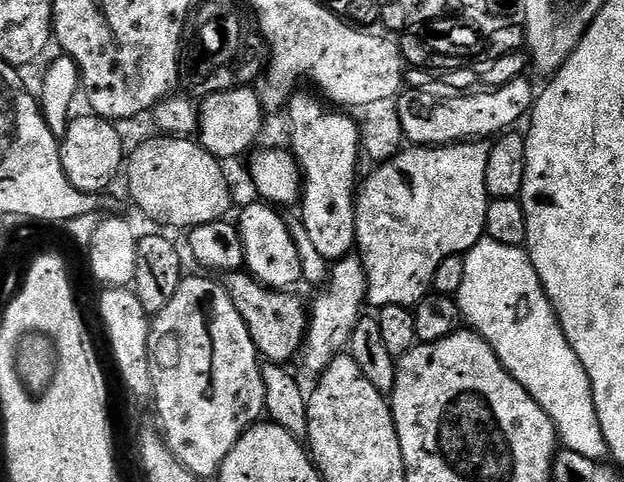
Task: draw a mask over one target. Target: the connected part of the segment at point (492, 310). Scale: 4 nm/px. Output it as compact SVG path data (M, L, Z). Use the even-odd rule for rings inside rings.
M485 236L463 259L466 273L462 276L462 288L454 295L461 319L494 348L510 376L550 416L563 449L595 462L607 459L608 445L598 424L586 368L582 368L574 348L570 348L527 253L519 246L498 244L498 240Z

